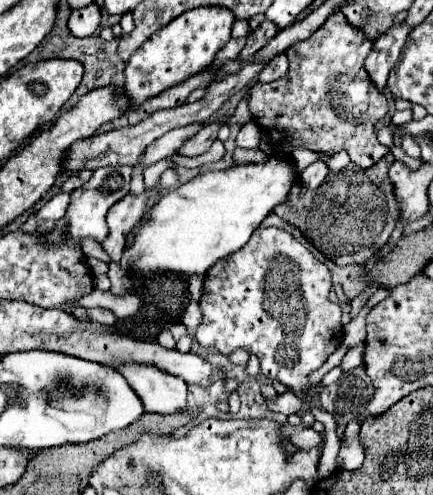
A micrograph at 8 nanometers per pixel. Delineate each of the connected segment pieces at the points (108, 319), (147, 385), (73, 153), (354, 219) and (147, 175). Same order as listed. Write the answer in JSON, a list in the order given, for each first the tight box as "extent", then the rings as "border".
[{"extent":[86,309,116,325],"border":[[[86,309],[86,313],[88,313],[88,317],[92,321],[106,323],[106,325],[114,325],[116,323],[116,315],[110,309]]]},{"extent":[118,365,186,415],"border":[[[126,365],[118,367],[118,371],[126,377],[126,381],[136,389],[136,393],[144,401],[144,409],[150,413],[172,415],[176,411],[186,411],[186,383],[176,377],[168,375],[156,367],[148,365]]]},{"extent":[62,65,264,173],"border":[[[246,65],[242,69],[242,73],[236,73],[234,77],[226,77],[224,81],[216,81],[212,83],[208,89],[206,89],[206,95],[196,101],[196,103],[184,103],[180,107],[174,107],[174,109],[162,109],[162,111],[154,111],[150,117],[142,119],[140,123],[136,125],[128,125],[128,127],[122,127],[122,129],[114,129],[114,131],[108,131],[108,133],[102,133],[102,135],[94,135],[94,137],[88,137],[88,139],[80,139],[76,141],[68,151],[66,151],[66,157],[62,159],[64,167],[62,167],[62,173],[68,173],[68,171],[82,171],[82,169],[98,169],[98,167],[106,167],[106,165],[134,165],[138,159],[140,159],[140,153],[144,153],[144,149],[156,141],[158,137],[162,137],[164,133],[168,133],[170,129],[176,129],[176,127],[184,127],[184,125],[190,125],[190,123],[204,123],[208,121],[218,109],[220,105],[230,97],[234,95],[236,91],[240,91],[242,87],[246,87],[250,83],[250,79],[254,75],[258,75],[260,71],[264,69],[264,65]]]},{"extent":[274,155,398,265],"border":[[[384,155],[370,169],[360,169],[350,163],[342,171],[332,171],[320,189],[310,191],[304,185],[294,183],[290,195],[280,203],[274,213],[294,223],[310,243],[320,249],[336,265],[366,263],[376,251],[374,245],[384,245],[398,221],[398,201],[388,179],[388,169],[394,163],[394,155]]]},{"extent":[144,157,174,189],"border":[[[168,157],[168,159],[162,159],[160,163],[148,167],[148,169],[144,171],[144,183],[146,183],[146,189],[154,187],[154,185],[158,183],[158,177],[162,175],[162,171],[166,171],[166,169],[172,167],[172,165],[174,165],[174,161],[172,161],[172,157]]]}]

